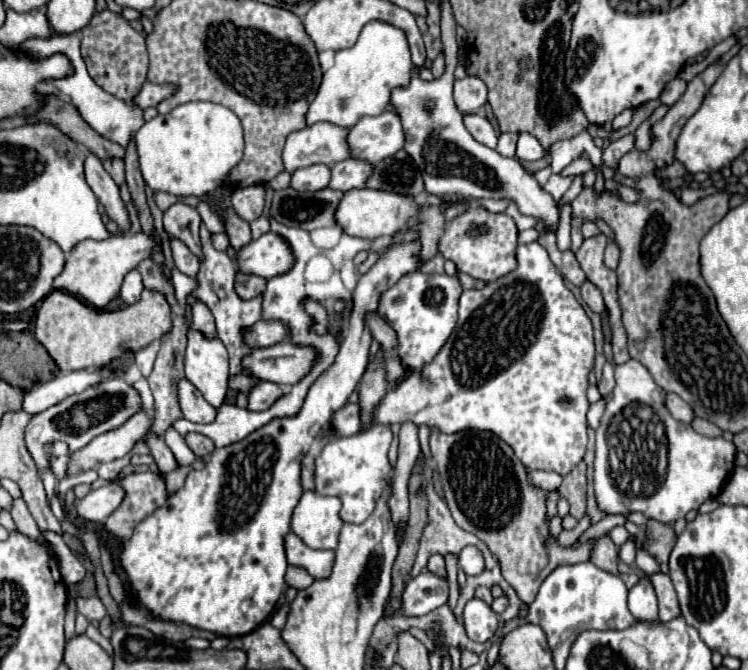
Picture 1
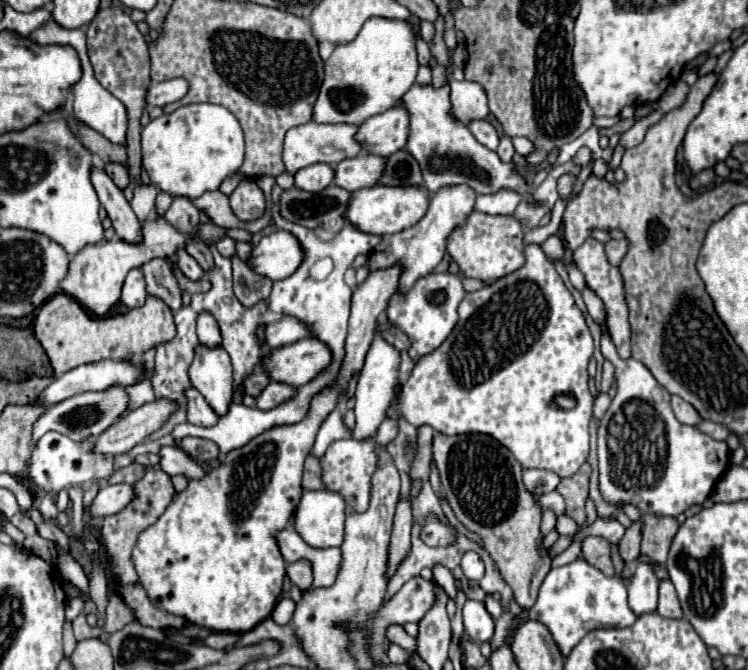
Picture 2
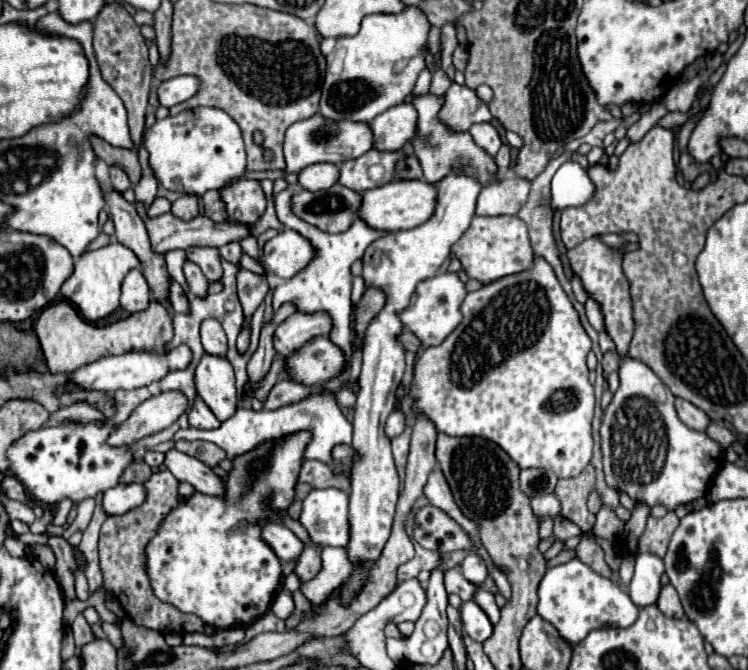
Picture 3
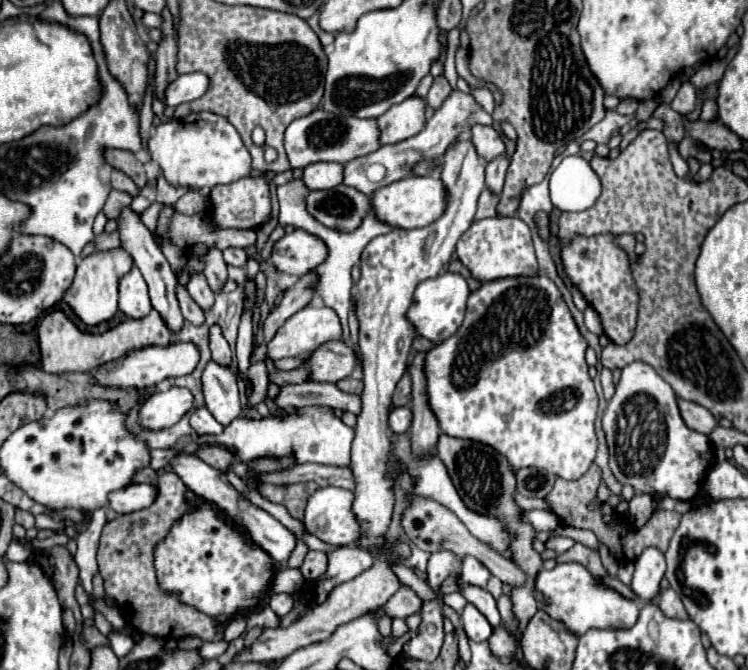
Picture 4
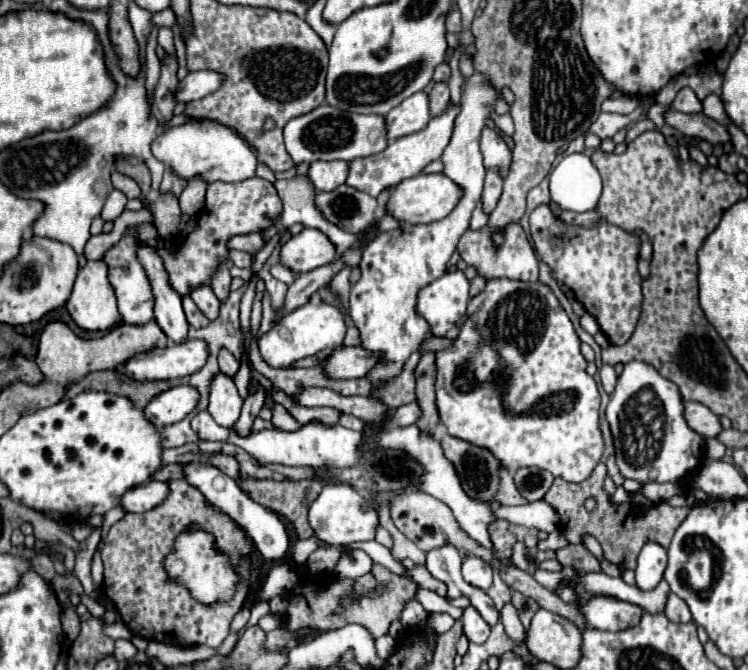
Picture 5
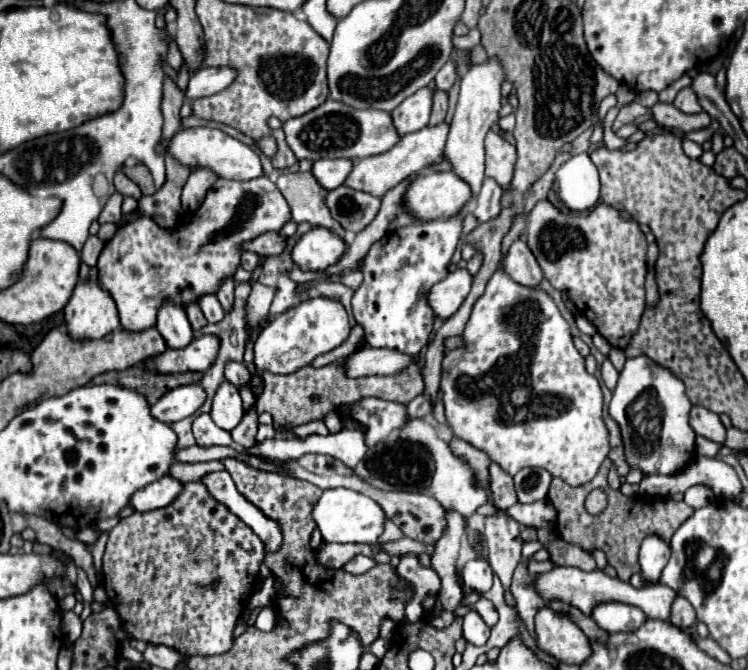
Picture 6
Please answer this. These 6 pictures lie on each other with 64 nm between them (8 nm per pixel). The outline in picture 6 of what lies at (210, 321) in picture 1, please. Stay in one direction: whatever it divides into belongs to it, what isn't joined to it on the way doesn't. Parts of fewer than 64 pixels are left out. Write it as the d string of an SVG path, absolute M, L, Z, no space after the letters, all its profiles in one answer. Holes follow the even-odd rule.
M228 362L226 364L226 380L230 384L234 384L236 388L250 386L250 378L252 378L252 374L244 364L240 364L240 362Z

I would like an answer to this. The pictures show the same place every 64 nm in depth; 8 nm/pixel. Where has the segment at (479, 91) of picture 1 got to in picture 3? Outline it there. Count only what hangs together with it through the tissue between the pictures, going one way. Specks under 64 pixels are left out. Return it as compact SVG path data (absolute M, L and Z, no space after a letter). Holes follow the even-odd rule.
M452 84L444 96L444 104L438 112L438 120L450 132L466 132L472 124L490 122L492 114L488 106L468 86Z

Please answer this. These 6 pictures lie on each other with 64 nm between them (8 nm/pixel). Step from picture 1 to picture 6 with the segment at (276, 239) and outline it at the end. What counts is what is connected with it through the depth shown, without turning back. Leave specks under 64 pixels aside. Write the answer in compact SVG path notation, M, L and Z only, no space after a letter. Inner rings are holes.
M312 228L292 248L292 258L302 270L326 270L346 250L346 240L328 228Z

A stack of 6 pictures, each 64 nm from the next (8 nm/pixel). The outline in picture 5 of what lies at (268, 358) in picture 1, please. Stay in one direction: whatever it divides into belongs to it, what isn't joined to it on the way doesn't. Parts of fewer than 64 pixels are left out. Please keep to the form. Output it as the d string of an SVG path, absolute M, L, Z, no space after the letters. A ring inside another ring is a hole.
M336 348L328 356L324 370L332 378L364 378L376 366L382 354L374 354L366 348Z

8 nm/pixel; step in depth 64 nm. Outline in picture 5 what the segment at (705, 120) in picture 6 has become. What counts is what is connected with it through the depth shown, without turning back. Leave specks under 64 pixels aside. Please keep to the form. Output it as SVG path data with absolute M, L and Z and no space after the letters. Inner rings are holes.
M666 110L664 112L664 122L672 128L676 128L684 136L700 136L708 140L710 144L724 144L730 142L728 130L722 124L716 124L716 120L700 114L684 114L678 110Z

